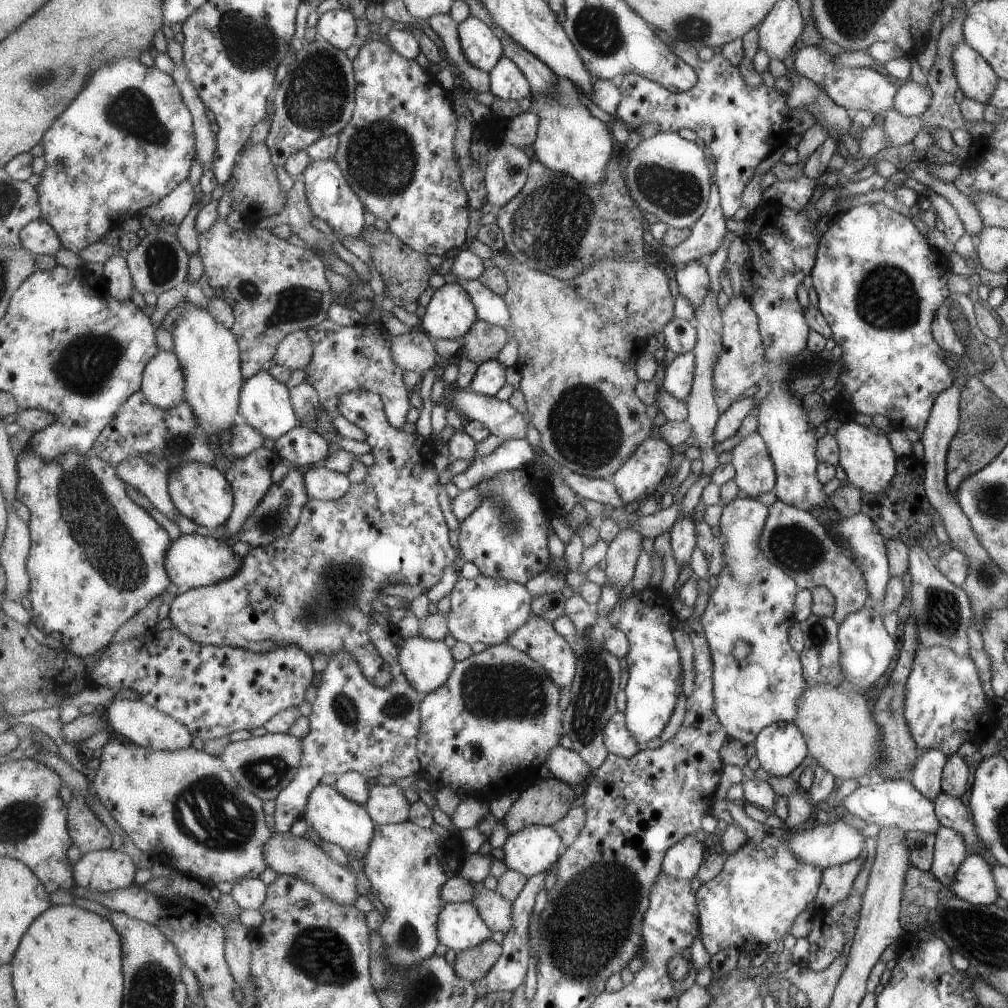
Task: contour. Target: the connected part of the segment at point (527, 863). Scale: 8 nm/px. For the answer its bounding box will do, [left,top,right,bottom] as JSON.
[502,825,564,878]

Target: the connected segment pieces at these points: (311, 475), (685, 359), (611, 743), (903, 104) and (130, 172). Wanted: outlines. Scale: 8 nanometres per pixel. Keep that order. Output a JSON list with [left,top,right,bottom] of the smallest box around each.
[[304,464,352,501],[662,351,694,401],[604,711,642,758],[892,79,931,117],[36,59,198,255]]

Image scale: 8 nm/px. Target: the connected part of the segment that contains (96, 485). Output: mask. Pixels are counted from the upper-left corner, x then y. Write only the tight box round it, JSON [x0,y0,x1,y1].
[18,443,172,658]

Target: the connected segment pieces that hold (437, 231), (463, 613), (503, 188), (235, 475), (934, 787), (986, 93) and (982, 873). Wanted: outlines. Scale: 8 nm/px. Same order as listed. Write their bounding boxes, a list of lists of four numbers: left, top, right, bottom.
[[334,40,469,256],[448,574,534,647],[485,144,532,210],[225,447,284,540],[911,749,946,801],[950,41,999,106],[947,854,998,906]]

